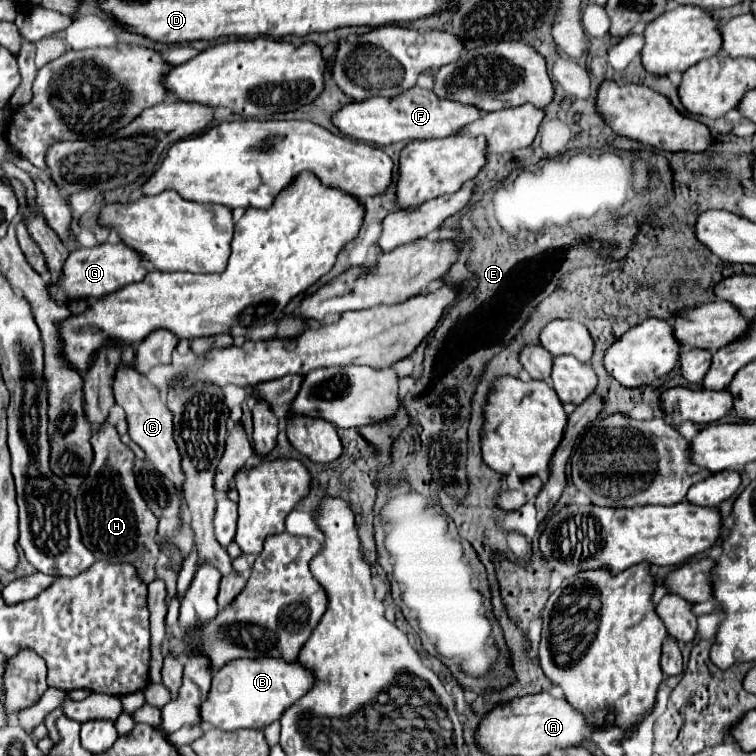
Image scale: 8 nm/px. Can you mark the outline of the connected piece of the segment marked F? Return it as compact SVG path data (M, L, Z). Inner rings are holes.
M415 86L395 98L373 98L363 102L349 102L331 116L331 122L347 138L375 144L375 146L387 146L401 140L447 138L451 134L457 134L461 126L471 124L477 118L481 118L481 110L473 106L463 106L451 100L439 100L431 90L423 90Z

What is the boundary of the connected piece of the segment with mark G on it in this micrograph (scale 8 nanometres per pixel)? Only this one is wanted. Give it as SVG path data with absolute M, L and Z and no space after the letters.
M123 242L97 244L93 248L83 248L83 250L71 252L63 266L59 280L49 284L47 290L53 296L53 300L63 306L67 306L69 302L77 302L77 300L95 300L95 298L107 296L111 292L117 292L119 288L123 288L127 284L143 280L147 270L141 264L143 264L141 256L135 250L131 250L129 246L125 246Z

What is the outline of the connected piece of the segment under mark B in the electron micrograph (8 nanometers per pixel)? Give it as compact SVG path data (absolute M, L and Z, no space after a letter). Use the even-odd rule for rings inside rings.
M275 656L231 660L213 676L207 702L201 706L201 718L219 730L239 728L265 728L281 718L281 714L303 698L315 686L313 670L305 668L299 660L287 662Z

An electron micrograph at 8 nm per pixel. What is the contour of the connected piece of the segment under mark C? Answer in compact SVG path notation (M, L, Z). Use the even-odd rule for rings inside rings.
M121 368L115 374L115 402L125 410L127 414L127 424L129 424L129 436L135 444L141 446L141 450L147 454L147 458L153 462L153 466L167 476L175 488L183 490L183 470L181 470L181 456L177 450L177 444L173 440L173 416L171 410L167 408L161 392L139 372L133 368Z

